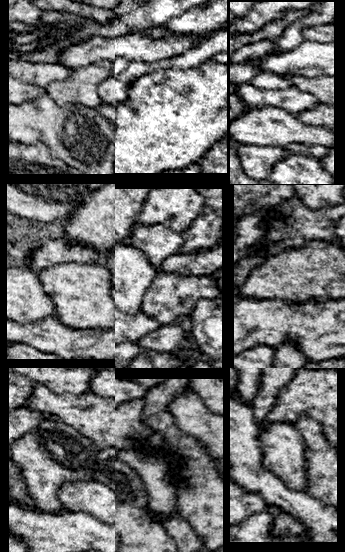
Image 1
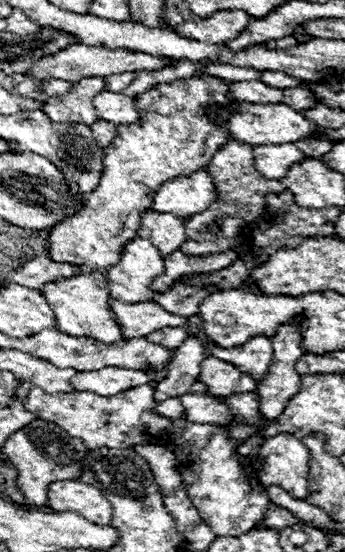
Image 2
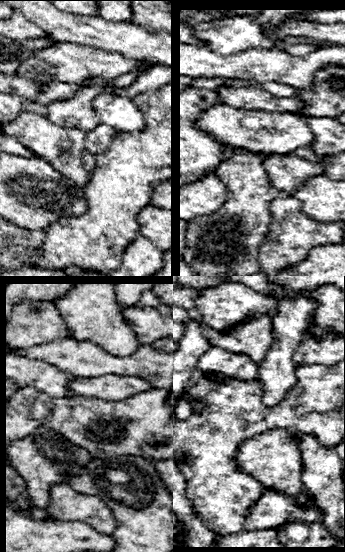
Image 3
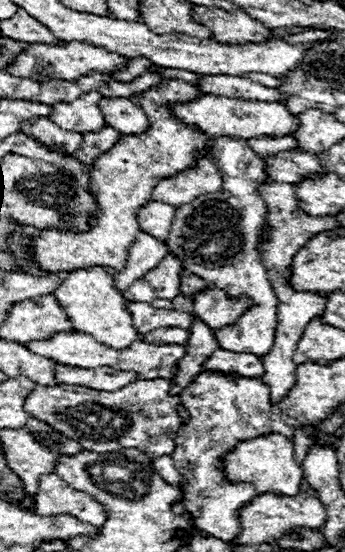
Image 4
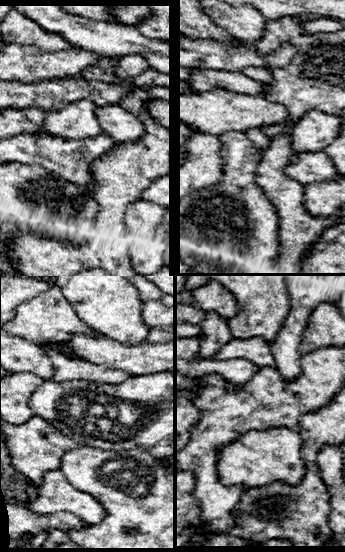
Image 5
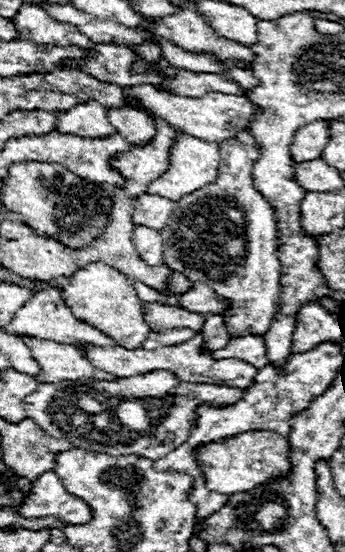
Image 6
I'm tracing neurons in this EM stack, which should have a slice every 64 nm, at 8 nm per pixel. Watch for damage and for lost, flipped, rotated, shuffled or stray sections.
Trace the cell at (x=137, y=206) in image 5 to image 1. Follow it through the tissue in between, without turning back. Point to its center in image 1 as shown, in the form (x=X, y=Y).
(x=158, y=243)

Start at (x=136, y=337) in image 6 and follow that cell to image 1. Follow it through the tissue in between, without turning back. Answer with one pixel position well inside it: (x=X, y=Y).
(x=82, y=293)

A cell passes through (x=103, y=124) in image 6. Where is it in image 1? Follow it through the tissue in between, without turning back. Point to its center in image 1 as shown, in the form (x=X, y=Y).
(x=81, y=87)

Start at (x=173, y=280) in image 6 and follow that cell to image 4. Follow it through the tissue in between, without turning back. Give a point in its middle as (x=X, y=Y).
(x=191, y=285)

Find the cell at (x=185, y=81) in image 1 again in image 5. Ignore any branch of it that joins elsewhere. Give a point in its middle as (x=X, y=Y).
(x=121, y=176)

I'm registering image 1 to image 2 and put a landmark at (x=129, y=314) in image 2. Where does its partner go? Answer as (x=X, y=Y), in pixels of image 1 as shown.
(x=121, y=318)

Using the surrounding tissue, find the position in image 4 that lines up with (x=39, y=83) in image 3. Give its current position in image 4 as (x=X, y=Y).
(x=41, y=82)

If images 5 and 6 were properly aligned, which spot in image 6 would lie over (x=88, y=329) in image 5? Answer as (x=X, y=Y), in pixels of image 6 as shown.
(x=83, y=332)

